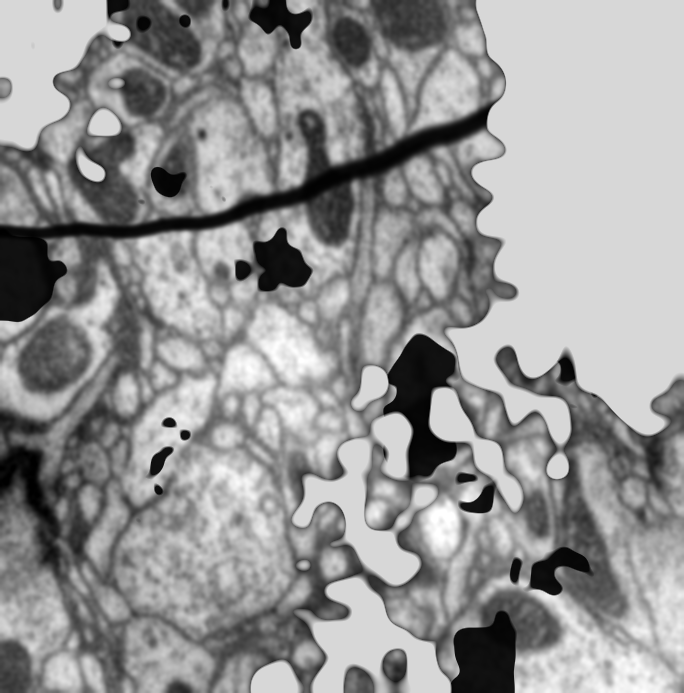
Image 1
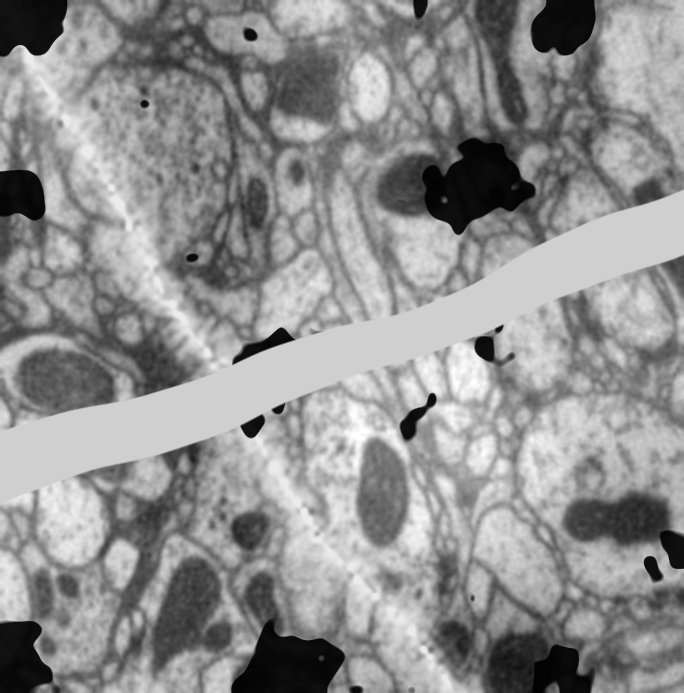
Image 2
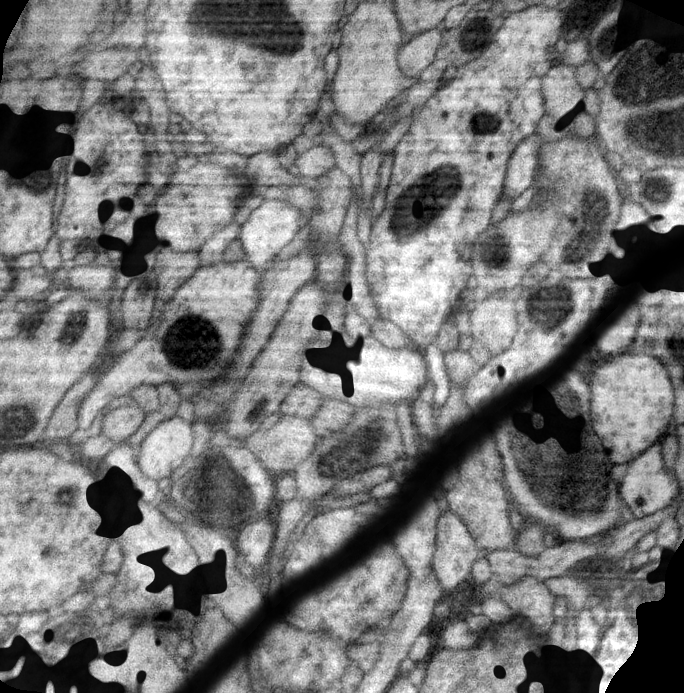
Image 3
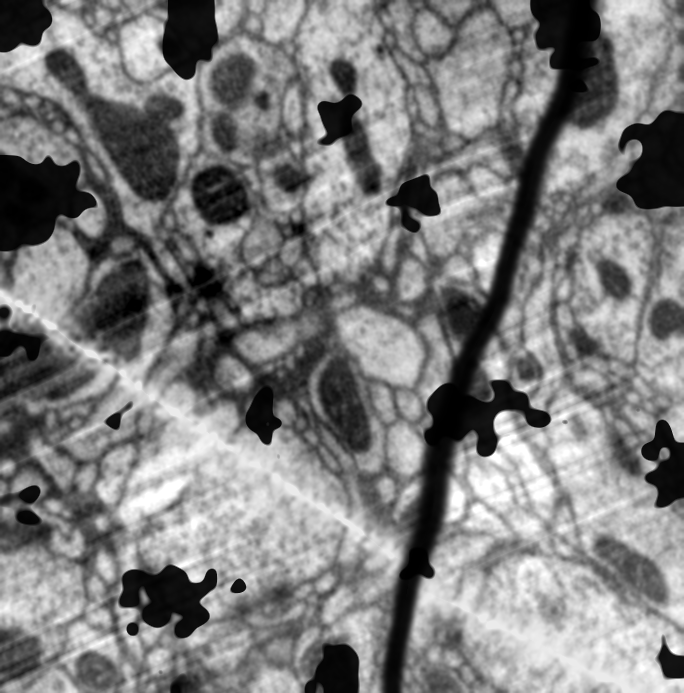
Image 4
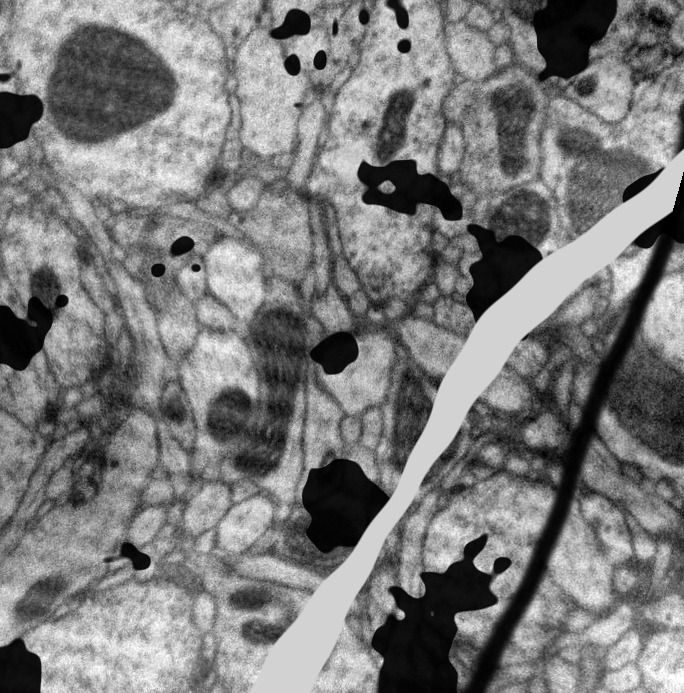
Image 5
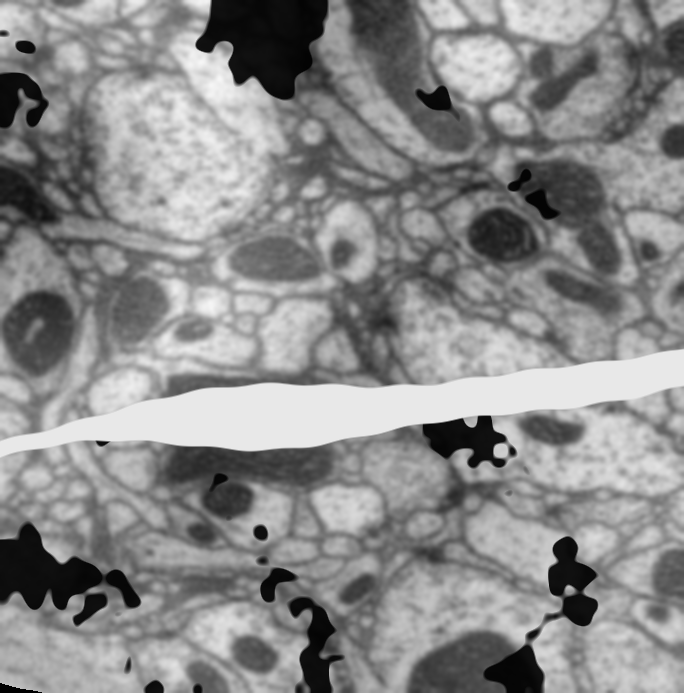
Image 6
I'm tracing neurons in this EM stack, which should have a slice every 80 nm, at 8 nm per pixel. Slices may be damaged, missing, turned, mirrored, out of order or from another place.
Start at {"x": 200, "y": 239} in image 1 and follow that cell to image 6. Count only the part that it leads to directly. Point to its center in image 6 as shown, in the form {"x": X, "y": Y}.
{"x": 421, "y": 222}

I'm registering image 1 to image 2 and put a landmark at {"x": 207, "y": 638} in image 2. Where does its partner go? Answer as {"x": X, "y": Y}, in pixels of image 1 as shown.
{"x": 119, "y": 150}

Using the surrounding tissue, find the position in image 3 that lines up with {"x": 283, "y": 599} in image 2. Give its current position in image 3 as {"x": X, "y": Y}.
{"x": 577, "y": 227}

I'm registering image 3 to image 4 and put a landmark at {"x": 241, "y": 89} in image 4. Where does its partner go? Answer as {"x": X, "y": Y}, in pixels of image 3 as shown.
{"x": 570, "y": 192}

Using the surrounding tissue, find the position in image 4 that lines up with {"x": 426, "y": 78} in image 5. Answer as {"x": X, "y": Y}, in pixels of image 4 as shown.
{"x": 324, "y": 51}

